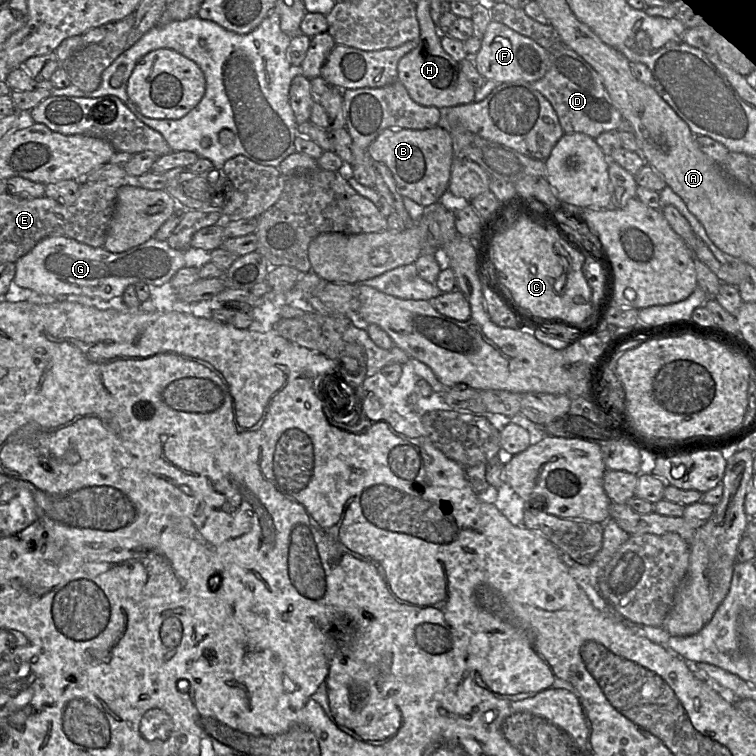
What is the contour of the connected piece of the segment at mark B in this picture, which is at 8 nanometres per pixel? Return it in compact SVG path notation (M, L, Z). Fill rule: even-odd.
M442 126L423 130L385 129L372 141L367 152L373 161L384 164L390 170L402 197L423 207L438 202L448 190L455 151L449 132Z

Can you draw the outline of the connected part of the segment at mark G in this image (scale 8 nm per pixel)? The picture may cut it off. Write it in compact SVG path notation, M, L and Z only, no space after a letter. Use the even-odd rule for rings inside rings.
M55 236L41 240L30 252L16 262L14 282L40 294L53 297L84 295L108 301L122 296L129 285L144 282L161 286L185 266L182 251L171 248L155 237L121 253L112 253L102 247L92 247L72 238Z

